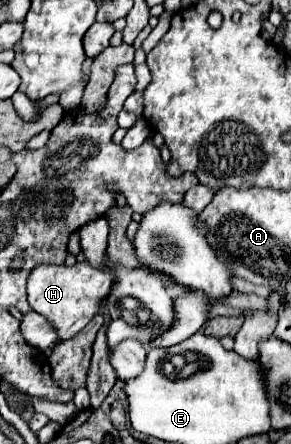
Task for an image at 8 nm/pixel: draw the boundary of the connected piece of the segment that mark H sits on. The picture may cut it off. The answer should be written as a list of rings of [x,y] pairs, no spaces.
[[[78,263],[74,267],[66,265],[40,265],[30,273],[28,279],[28,303],[32,311],[46,317],[46,321],[56,329],[58,341],[66,341],[80,333],[90,319],[100,311],[104,295],[110,291],[110,273],[104,269],[94,269],[90,263]]]

